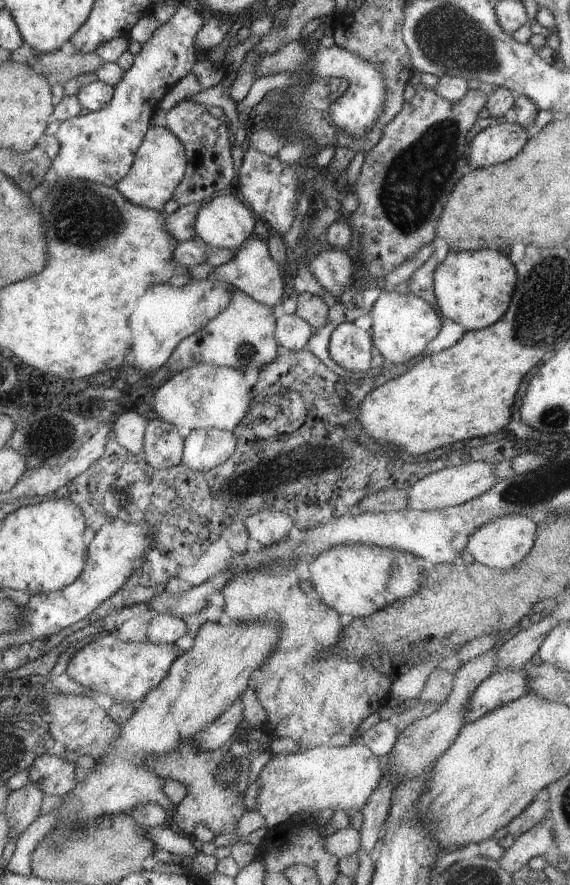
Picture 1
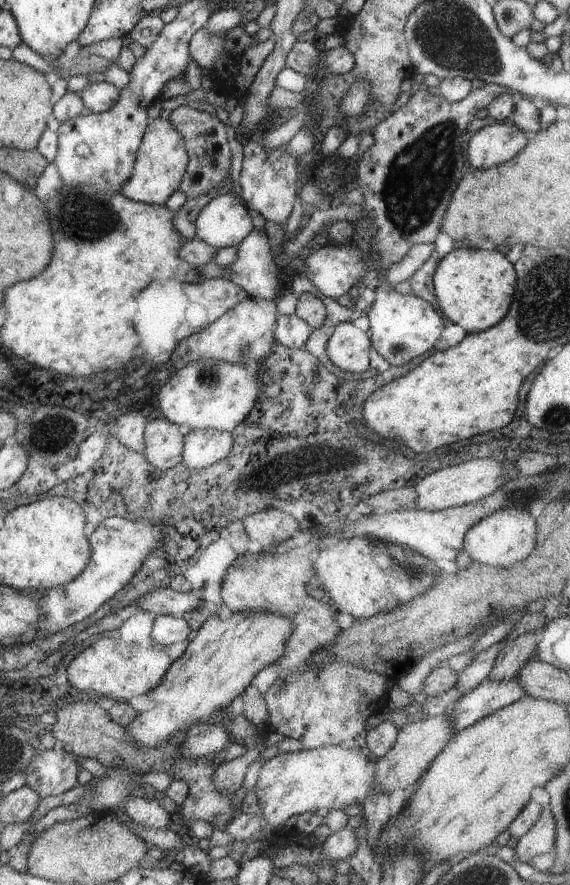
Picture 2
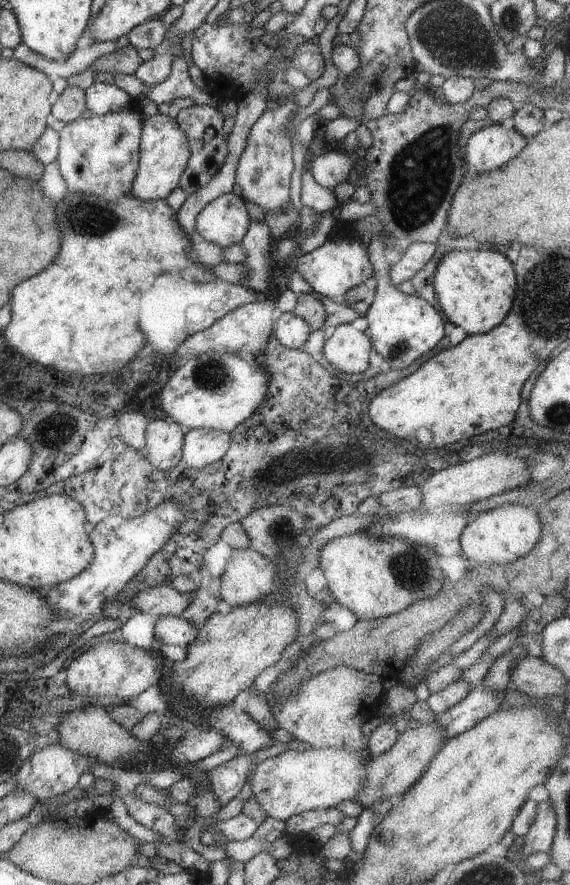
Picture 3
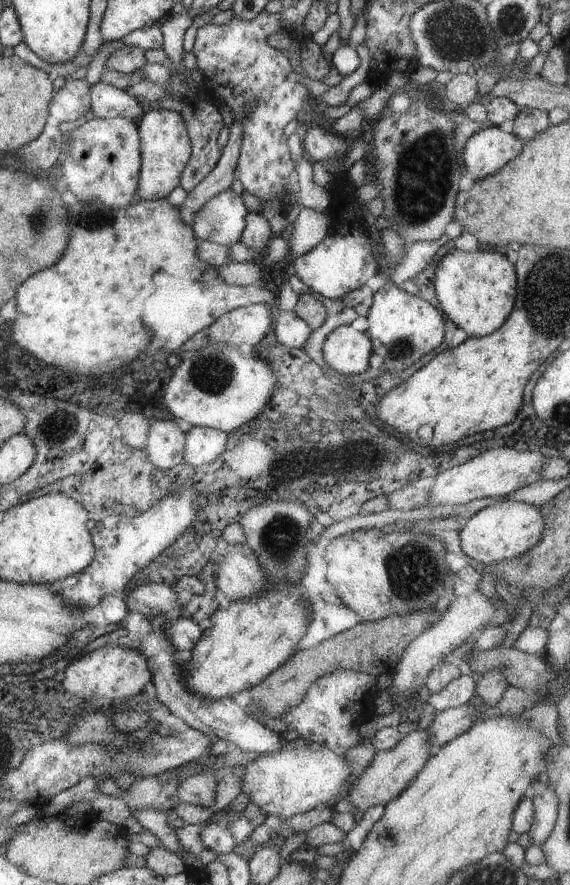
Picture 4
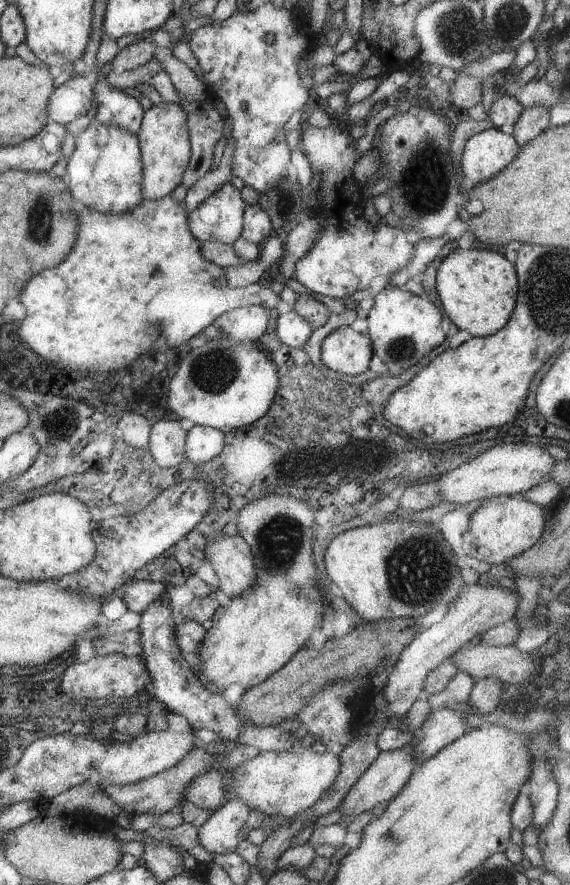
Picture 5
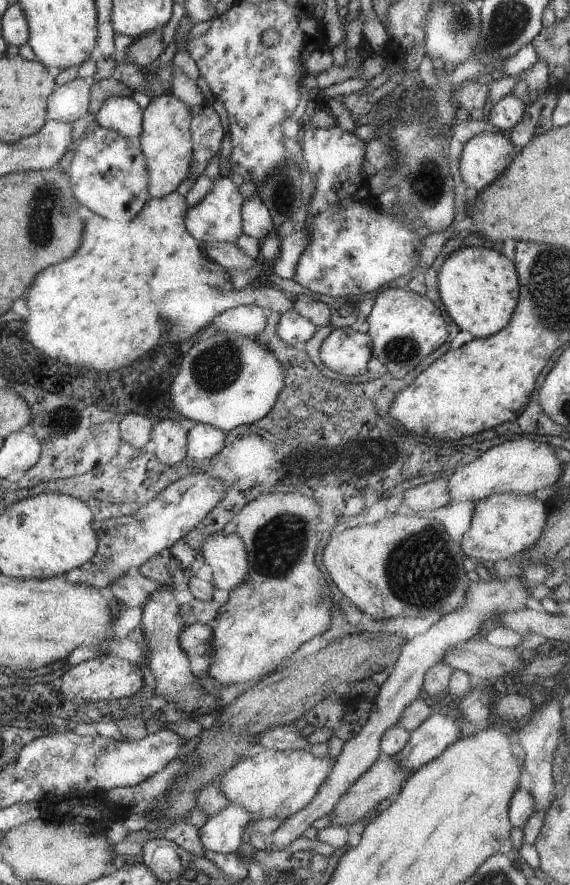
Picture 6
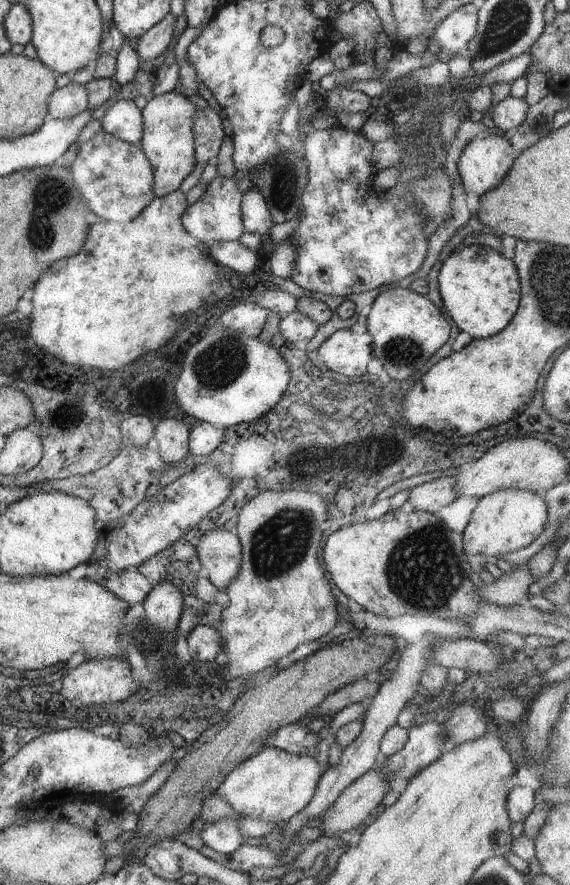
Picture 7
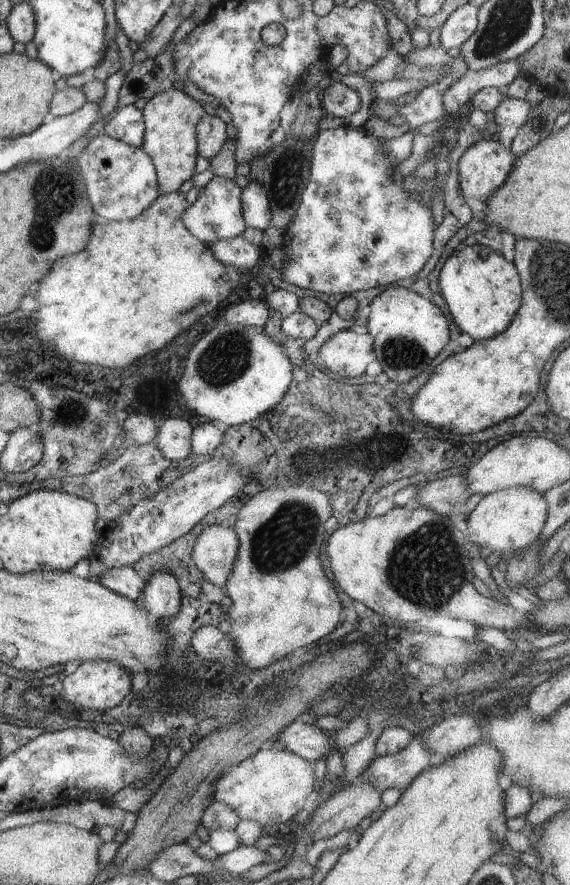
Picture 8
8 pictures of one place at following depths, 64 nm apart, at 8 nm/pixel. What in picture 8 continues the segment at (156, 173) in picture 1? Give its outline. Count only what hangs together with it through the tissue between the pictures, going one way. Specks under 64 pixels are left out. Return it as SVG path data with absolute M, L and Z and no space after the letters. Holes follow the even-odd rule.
M176 86L155 94L141 110L145 122L142 148L152 159L157 172L157 181L161 194L176 192L186 180L196 173L197 124L206 114L200 101L196 101Z

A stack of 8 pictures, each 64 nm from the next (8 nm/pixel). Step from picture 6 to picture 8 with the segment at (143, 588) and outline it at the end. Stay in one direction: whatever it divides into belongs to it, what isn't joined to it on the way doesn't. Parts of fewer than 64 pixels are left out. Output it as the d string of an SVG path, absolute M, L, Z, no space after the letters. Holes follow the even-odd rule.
M130 565L109 568L96 580L112 592L117 592L135 601L147 583Z

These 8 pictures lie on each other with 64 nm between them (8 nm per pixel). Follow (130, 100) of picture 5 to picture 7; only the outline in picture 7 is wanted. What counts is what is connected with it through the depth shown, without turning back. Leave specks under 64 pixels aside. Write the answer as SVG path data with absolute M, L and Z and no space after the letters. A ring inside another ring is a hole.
M119 99L116 104L108 108L106 115L100 121L105 133L128 144L140 144L144 119L140 108L134 104L134 101Z

